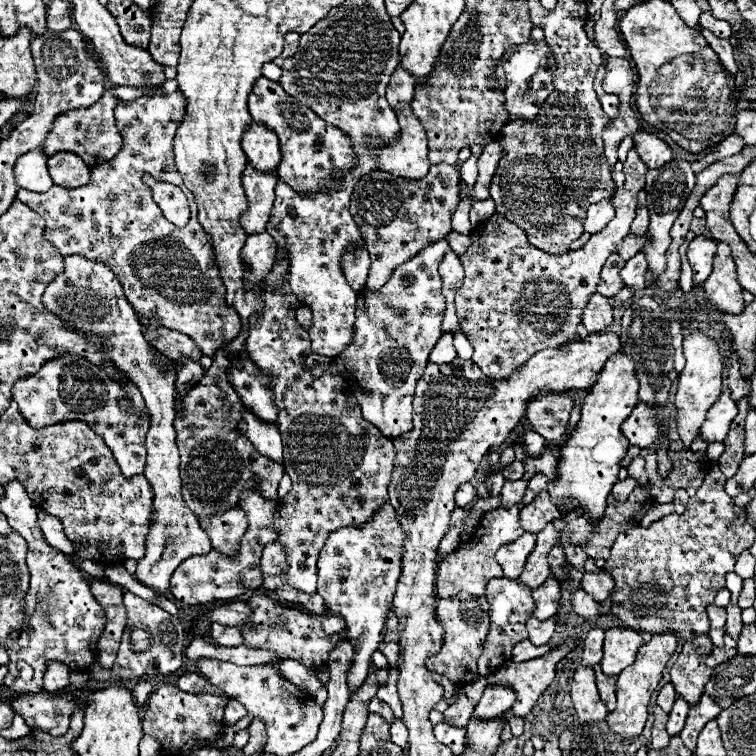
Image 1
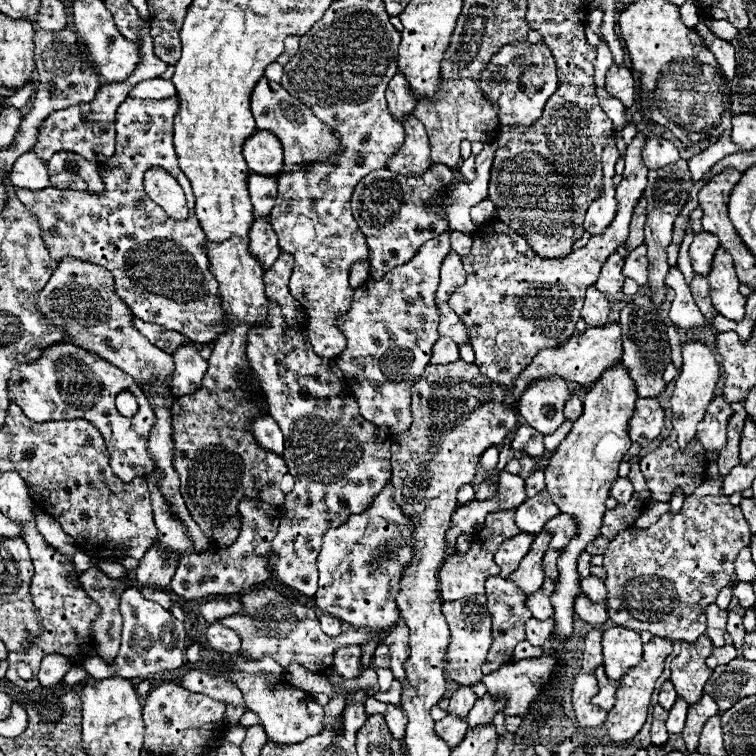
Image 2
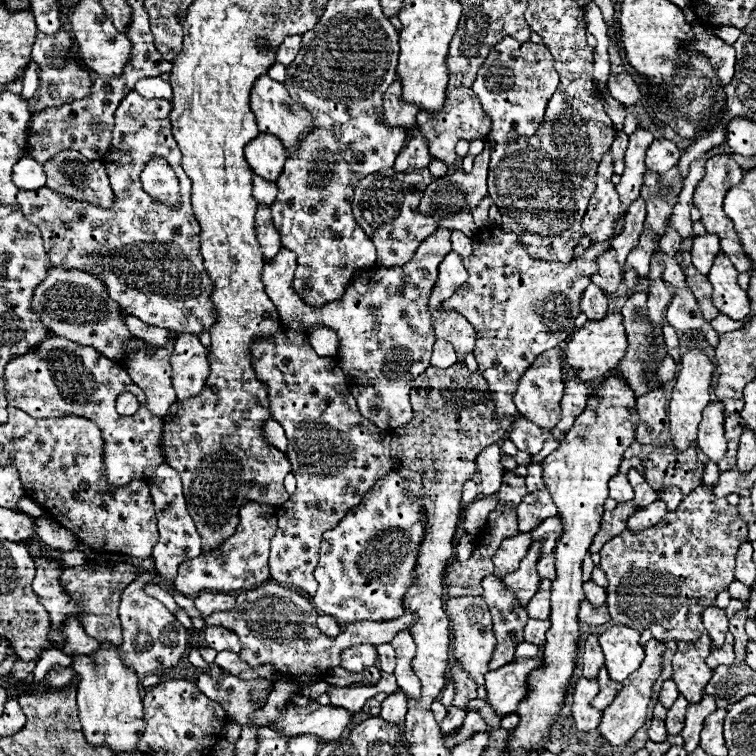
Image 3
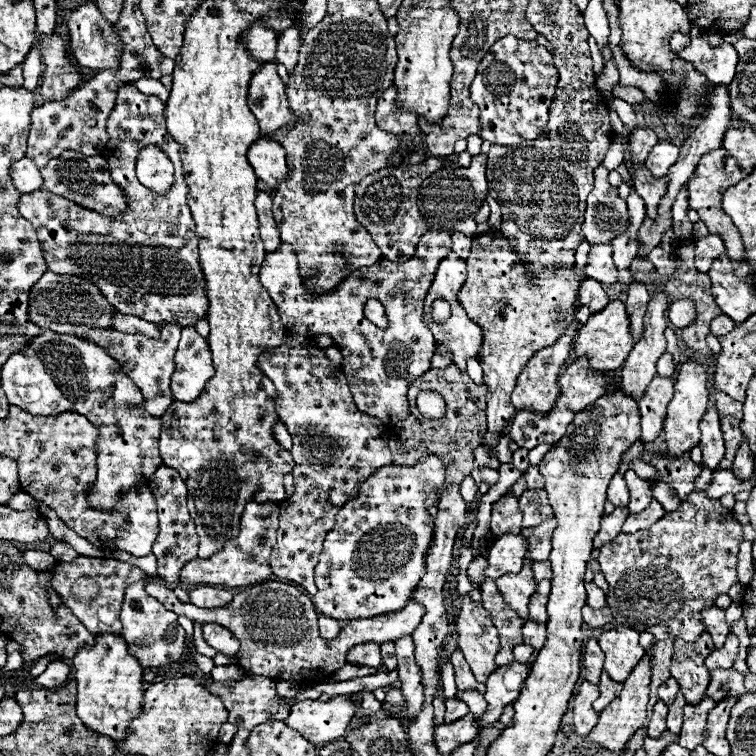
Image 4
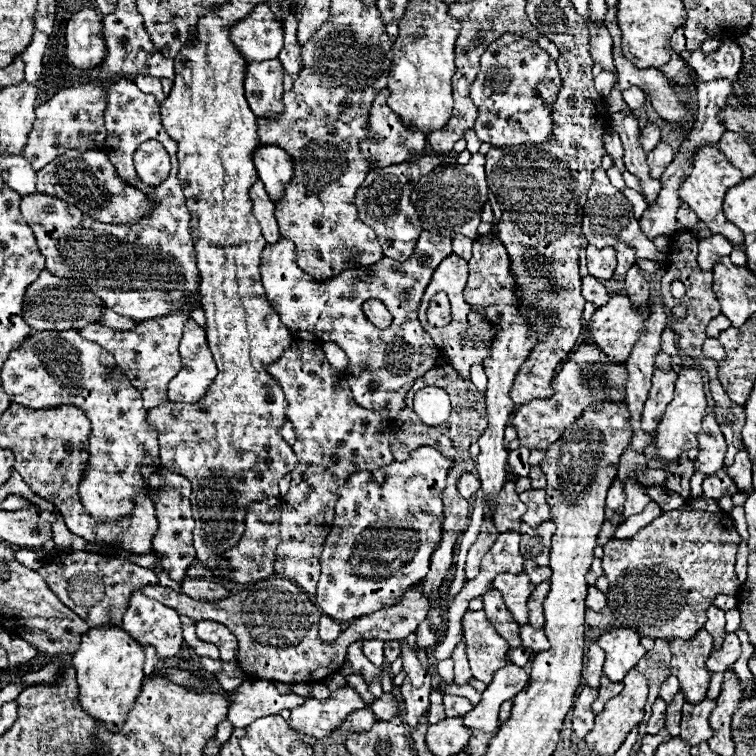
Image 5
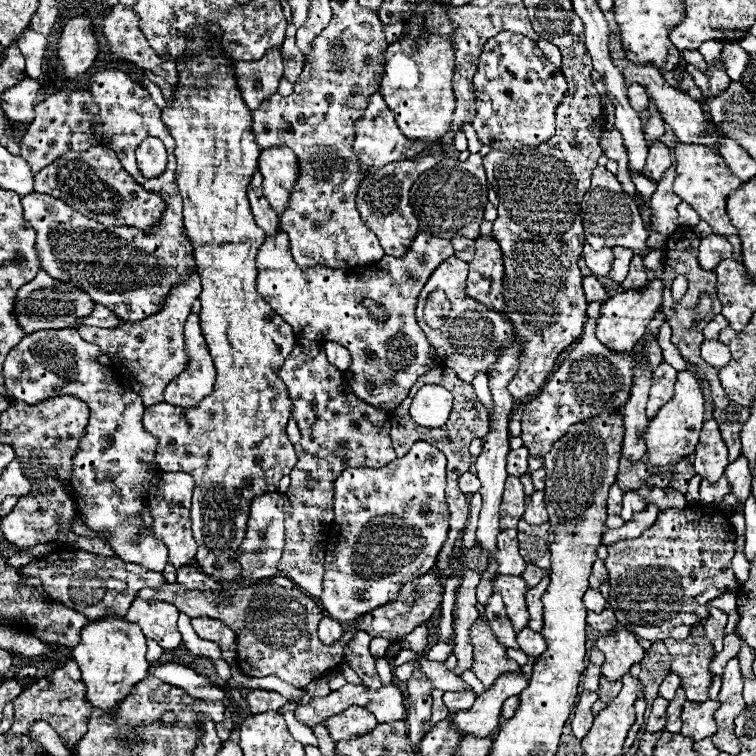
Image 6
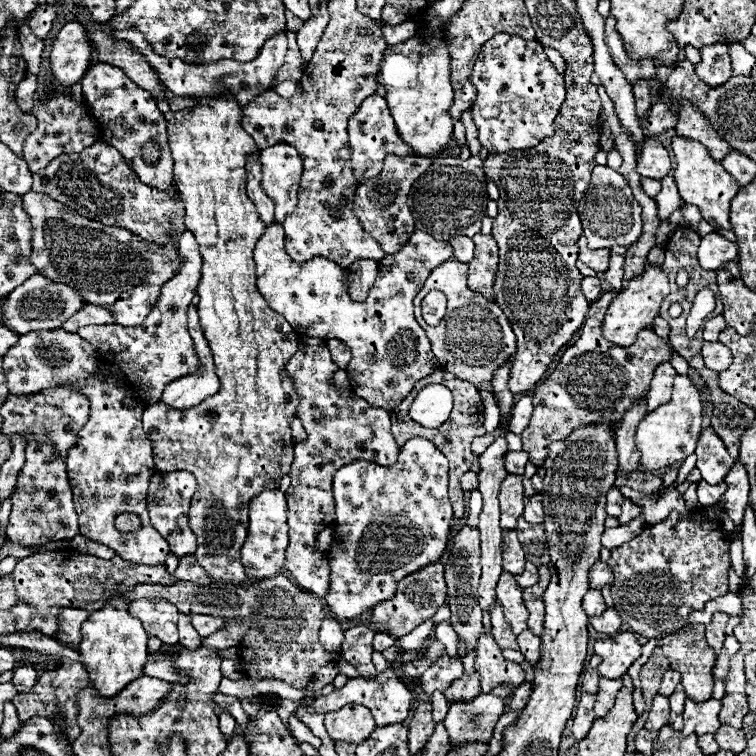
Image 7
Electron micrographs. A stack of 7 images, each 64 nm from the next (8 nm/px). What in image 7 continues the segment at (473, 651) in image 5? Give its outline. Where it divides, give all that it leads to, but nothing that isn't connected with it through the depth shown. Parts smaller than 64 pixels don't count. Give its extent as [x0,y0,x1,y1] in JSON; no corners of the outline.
[474,632,524,692]

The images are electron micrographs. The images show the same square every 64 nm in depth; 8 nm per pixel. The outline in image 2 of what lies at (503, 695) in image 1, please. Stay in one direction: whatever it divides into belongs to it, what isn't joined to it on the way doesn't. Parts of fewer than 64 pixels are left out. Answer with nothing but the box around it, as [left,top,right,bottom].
[466,694,504,726]

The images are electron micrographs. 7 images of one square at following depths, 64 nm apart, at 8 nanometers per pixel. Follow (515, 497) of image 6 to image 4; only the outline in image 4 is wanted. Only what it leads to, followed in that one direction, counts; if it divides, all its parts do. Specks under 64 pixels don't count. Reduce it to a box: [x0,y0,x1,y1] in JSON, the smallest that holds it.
[490,494,522,540]

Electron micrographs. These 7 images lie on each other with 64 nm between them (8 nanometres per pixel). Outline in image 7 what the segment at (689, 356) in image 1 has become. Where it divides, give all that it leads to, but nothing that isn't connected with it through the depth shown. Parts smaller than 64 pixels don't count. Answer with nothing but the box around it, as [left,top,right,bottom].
[636,374,702,470]

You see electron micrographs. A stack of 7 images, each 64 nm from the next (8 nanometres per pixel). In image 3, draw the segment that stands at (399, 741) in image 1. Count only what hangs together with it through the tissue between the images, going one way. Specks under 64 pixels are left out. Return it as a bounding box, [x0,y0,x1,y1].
[380,692,406,726]

